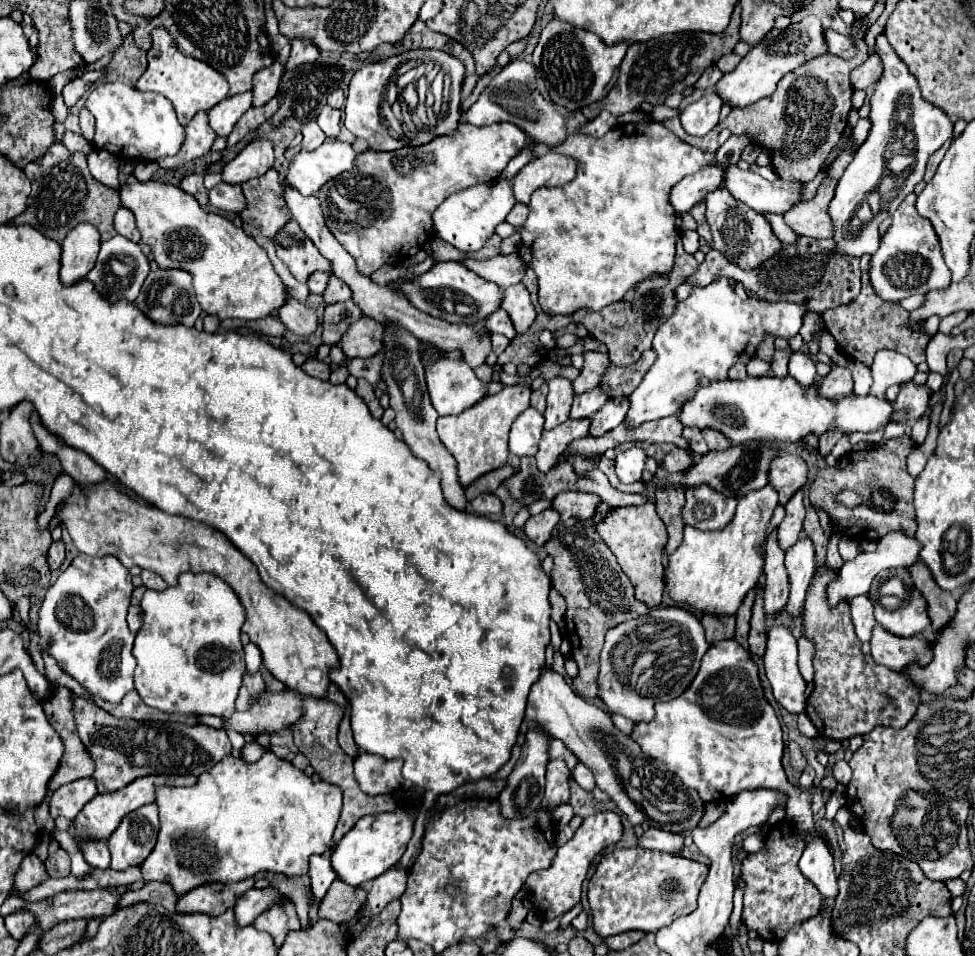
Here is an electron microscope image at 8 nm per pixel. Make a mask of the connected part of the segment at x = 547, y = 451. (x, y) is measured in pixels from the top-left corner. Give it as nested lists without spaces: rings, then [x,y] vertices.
[[[566,420],[554,430],[542,432],[540,446],[534,456],[538,470],[548,472],[558,462],[558,456],[568,448],[570,442],[584,438],[588,434],[588,428],[590,428],[590,420]]]

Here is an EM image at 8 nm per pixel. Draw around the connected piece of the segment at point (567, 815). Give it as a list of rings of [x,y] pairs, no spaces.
[[[569,803],[558,806],[558,808],[555,808],[554,812],[552,812],[553,820],[560,825],[568,824],[569,821],[573,818],[573,816],[574,811]]]

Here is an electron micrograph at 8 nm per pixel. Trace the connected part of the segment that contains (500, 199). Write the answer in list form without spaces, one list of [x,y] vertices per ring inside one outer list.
[[[494,180],[490,184],[478,184],[472,188],[466,188],[458,194],[448,196],[436,210],[432,218],[434,236],[452,244],[454,248],[462,252],[474,252],[482,248],[482,244],[494,234],[494,228],[504,222],[510,208],[516,204],[510,180]]]

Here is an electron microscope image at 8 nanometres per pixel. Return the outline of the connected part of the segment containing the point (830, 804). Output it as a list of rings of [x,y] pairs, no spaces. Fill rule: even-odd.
[[[838,784],[838,786],[834,788],[830,800],[826,802],[826,818],[832,820],[834,814],[836,814],[844,804],[846,804],[846,788],[844,788],[842,784]],[[836,790],[838,790],[838,792],[836,792]]]

